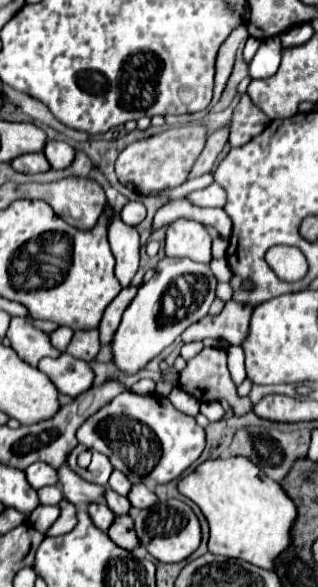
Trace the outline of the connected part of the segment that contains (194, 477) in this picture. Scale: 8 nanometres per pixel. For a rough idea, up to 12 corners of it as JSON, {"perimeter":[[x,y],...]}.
{"perimeter":[[245,457],[179,481],[209,551],[273,571],[297,505]]}

